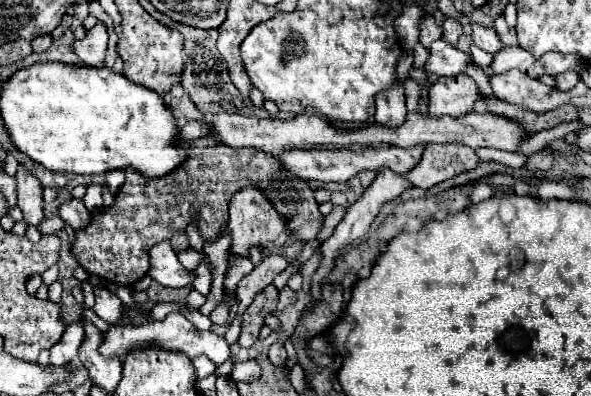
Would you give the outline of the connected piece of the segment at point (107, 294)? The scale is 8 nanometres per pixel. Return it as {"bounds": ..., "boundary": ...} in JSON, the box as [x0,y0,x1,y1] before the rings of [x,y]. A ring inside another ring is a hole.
{"bounds":[93,287,123,323],"boundary":[[[95,287],[95,307],[93,311],[107,323],[117,323],[123,315],[121,315],[121,309],[123,309],[123,303],[121,299],[111,293],[109,289],[105,287]]]}

